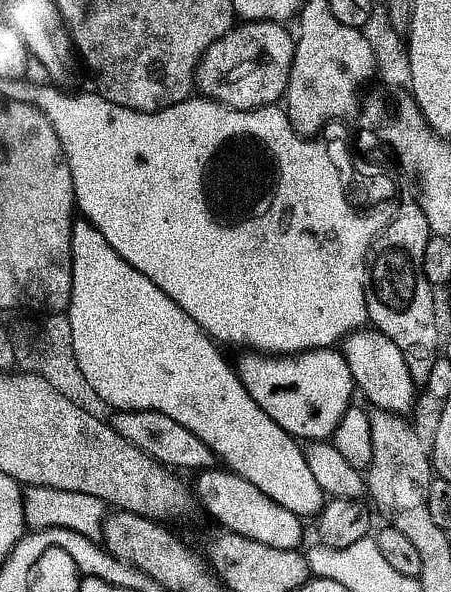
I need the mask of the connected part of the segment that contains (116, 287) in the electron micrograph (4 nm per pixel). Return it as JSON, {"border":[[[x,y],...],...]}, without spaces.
{"border":[[[80,220],[73,228],[75,274],[70,317],[73,322],[74,352],[81,376],[113,411],[148,411],[161,413],[188,428],[204,441],[217,459],[231,473],[245,478],[270,500],[297,514],[302,520],[315,519],[326,505],[324,489],[314,480],[301,443],[270,420],[242,384],[239,373],[224,359],[225,351],[210,337],[209,331],[189,314],[162,288],[158,288],[142,272],[122,260],[106,237],[92,225]]]}

